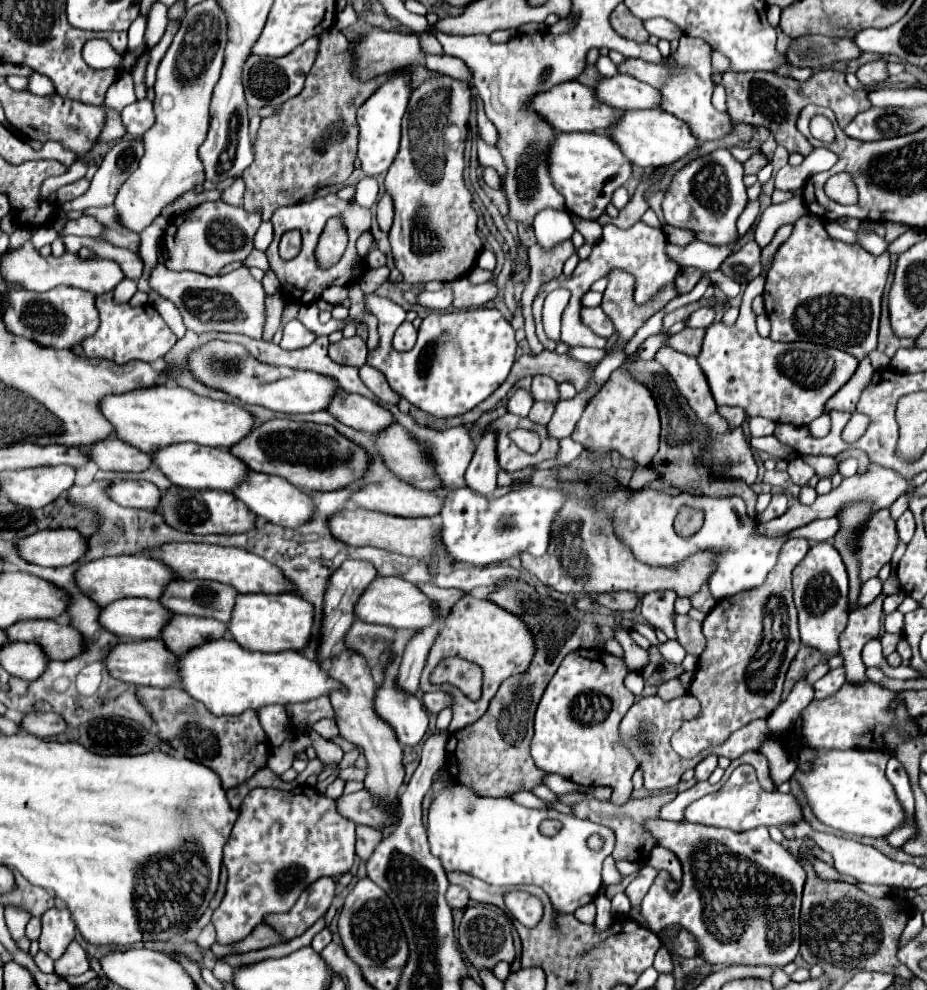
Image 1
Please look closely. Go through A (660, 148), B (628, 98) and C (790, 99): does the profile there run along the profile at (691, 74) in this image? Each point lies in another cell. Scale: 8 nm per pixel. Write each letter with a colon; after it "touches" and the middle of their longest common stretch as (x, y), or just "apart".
A: touches (683, 122)
B: touches (645, 82)
C: touches (730, 117)

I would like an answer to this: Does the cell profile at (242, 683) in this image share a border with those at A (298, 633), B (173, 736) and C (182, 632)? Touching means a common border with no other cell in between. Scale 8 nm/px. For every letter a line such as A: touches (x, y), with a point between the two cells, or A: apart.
A: touches (258, 650)
B: touches (209, 710)
C: touches (203, 643)

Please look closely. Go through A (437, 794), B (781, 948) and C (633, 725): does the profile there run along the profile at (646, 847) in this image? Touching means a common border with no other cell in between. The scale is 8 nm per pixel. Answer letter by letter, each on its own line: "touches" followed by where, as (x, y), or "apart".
A: touches (601, 824)
B: touches (651, 832)
C: touches (663, 791)

